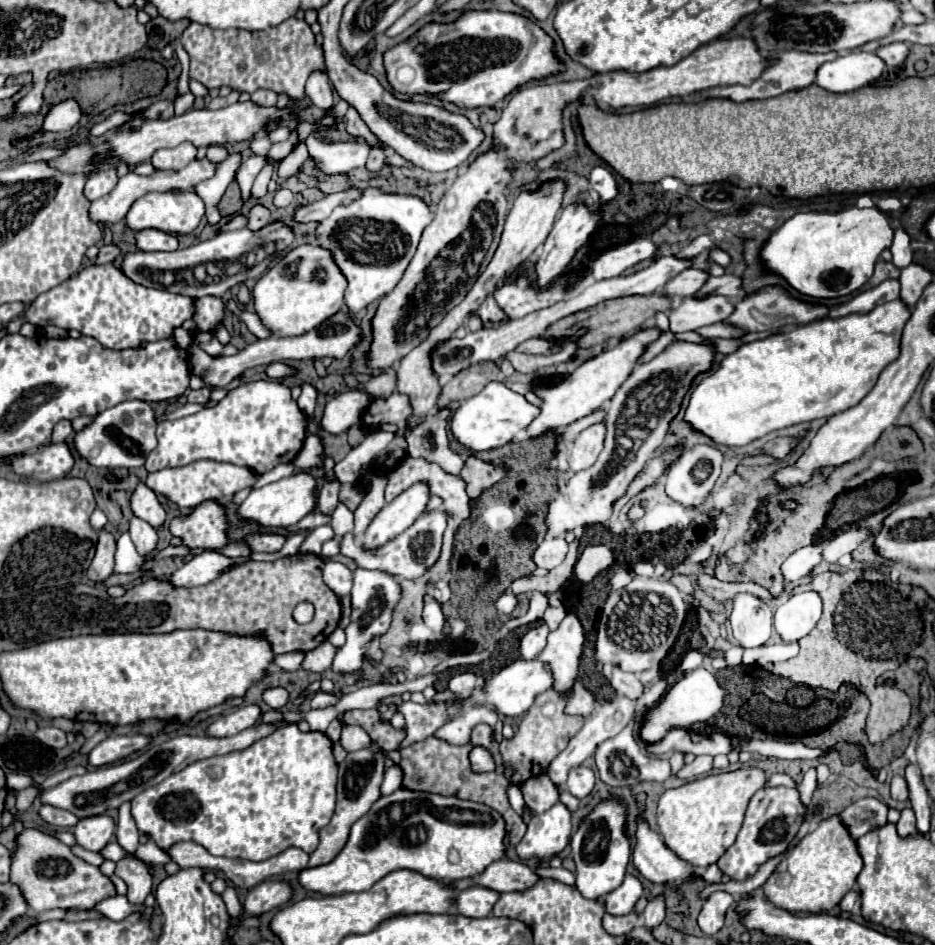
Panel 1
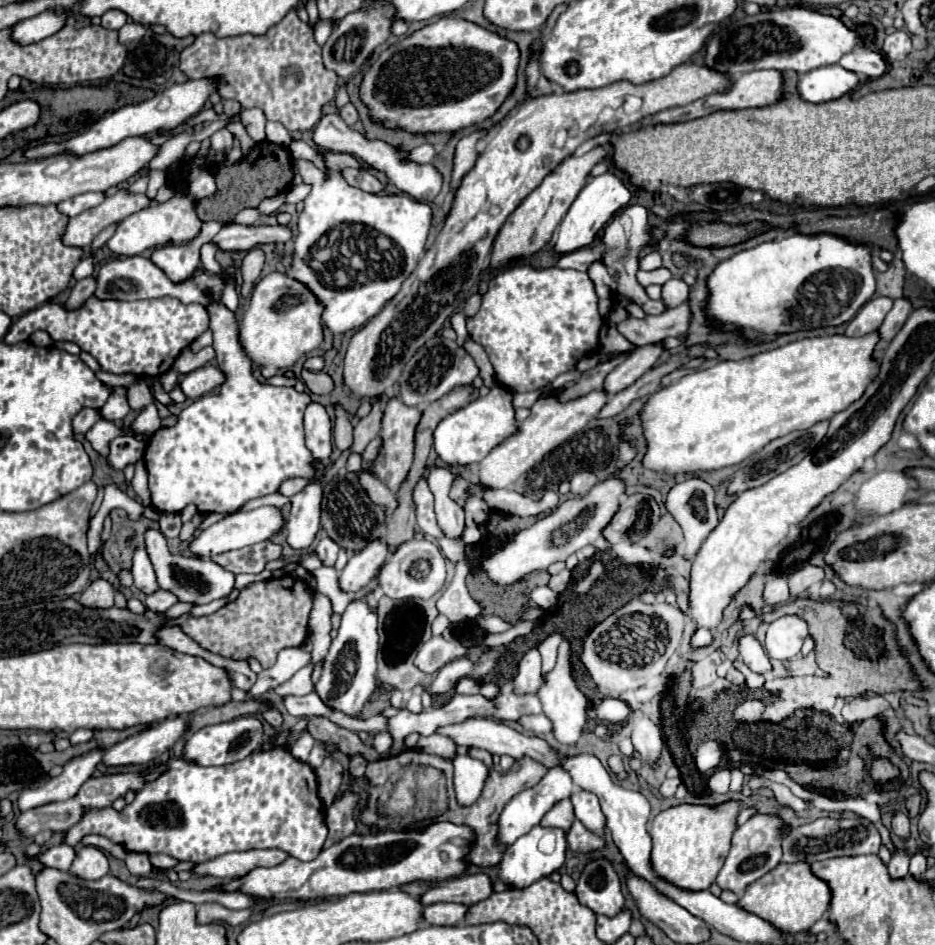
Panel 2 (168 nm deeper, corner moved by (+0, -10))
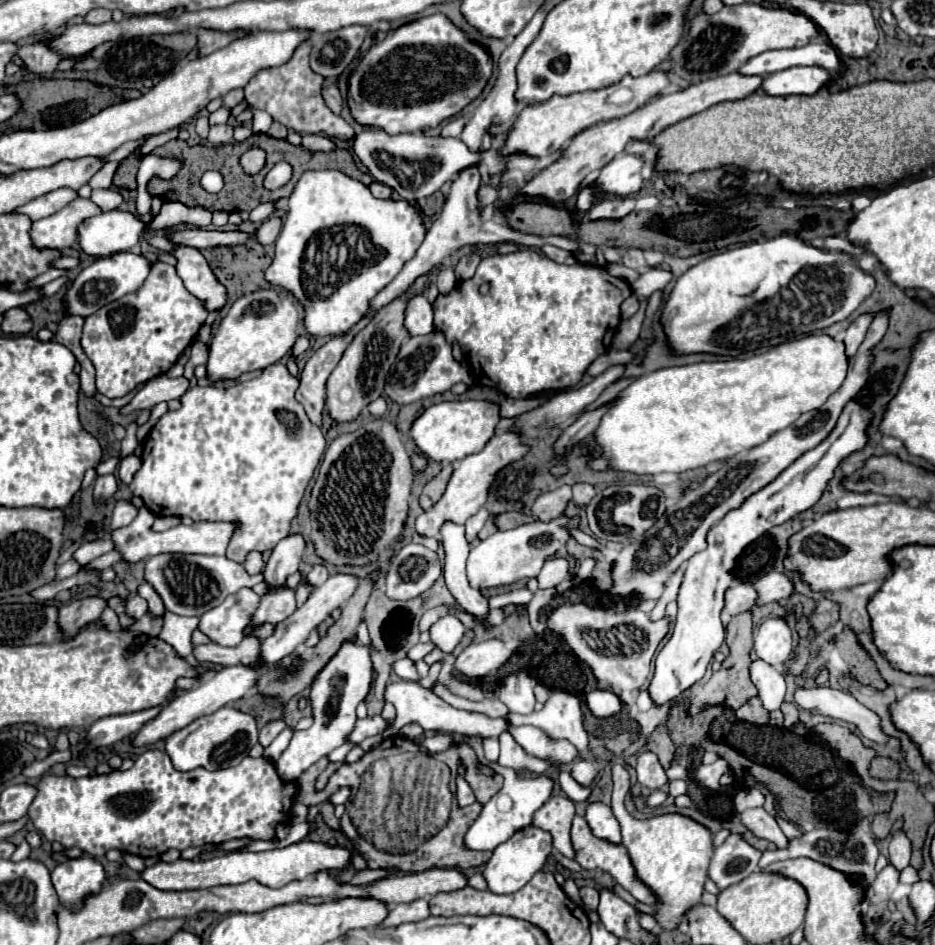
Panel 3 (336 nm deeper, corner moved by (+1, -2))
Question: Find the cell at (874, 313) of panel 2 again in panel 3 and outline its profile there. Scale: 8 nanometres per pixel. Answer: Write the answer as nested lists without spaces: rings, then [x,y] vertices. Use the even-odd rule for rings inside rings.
[[[865,312],[865,314],[857,316],[857,318],[851,322],[851,326],[845,330],[843,342],[845,342],[845,346],[847,346],[847,356],[849,356],[849,358],[855,356],[857,348],[859,348],[861,342],[865,340],[867,328],[869,328],[869,324],[873,322],[873,318],[875,318],[873,312]]]

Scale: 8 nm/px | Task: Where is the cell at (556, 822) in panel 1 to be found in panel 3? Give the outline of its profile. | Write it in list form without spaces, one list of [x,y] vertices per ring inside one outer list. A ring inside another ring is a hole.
[[[527,826],[515,832],[507,842],[499,844],[493,850],[491,860],[485,864],[483,876],[489,884],[489,890],[495,894],[511,894],[521,890],[545,866],[551,850],[553,850],[553,838],[547,830],[541,830],[537,826]]]

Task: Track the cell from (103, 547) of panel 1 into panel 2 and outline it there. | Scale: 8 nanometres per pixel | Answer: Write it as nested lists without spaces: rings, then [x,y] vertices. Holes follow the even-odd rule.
[[[106,580],[92,582],[78,600],[86,608],[112,608],[114,606],[114,588]]]

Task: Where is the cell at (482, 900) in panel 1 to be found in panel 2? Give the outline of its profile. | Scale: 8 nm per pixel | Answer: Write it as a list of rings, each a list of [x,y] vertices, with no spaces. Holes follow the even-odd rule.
[[[440,902],[424,906],[422,918],[426,926],[456,926],[464,920],[468,906],[458,906],[452,902]]]

